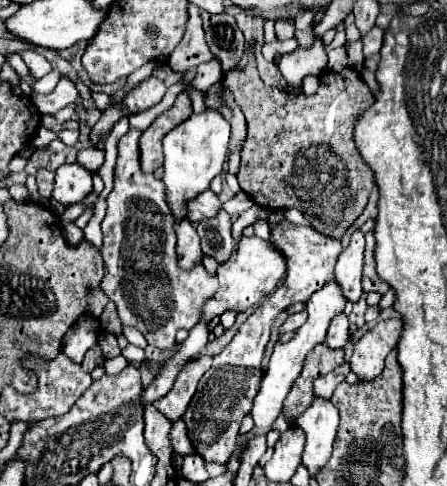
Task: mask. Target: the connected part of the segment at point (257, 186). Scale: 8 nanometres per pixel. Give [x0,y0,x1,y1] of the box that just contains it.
[223,55,375,239]

